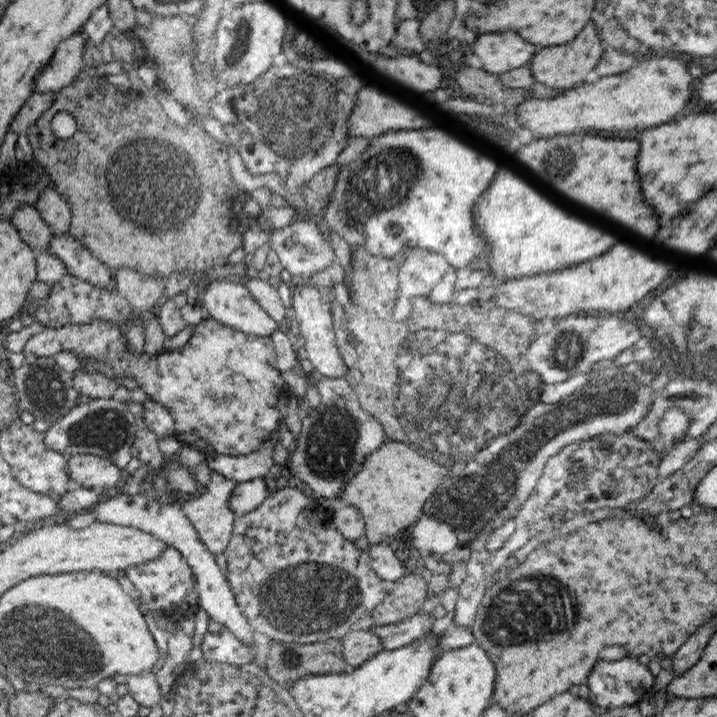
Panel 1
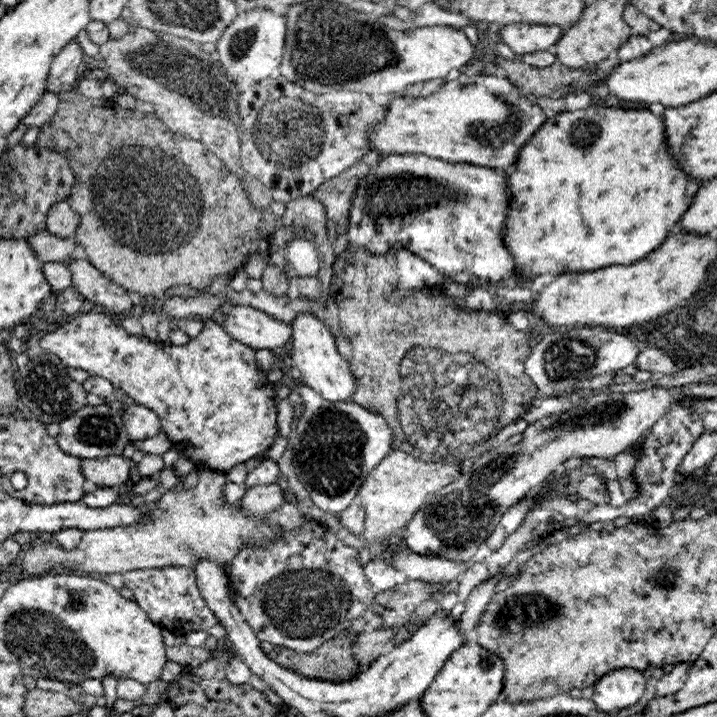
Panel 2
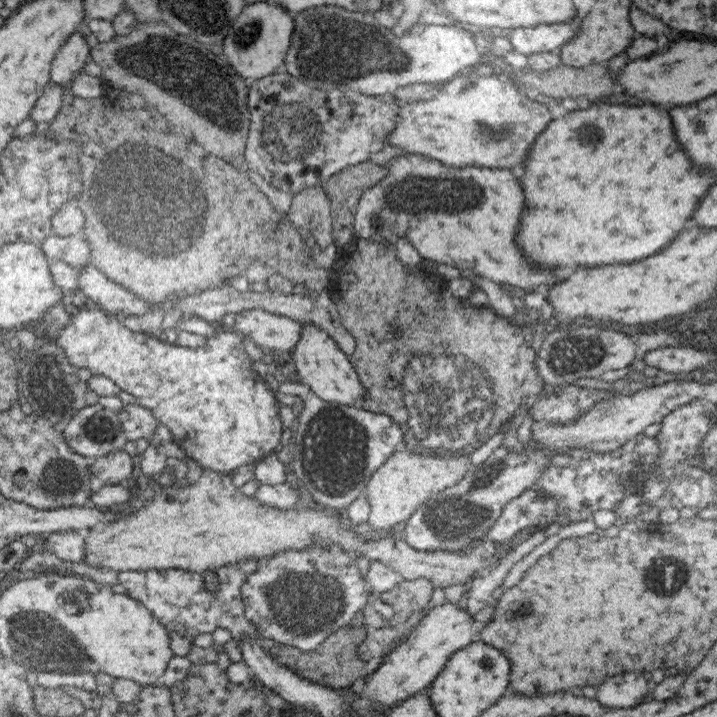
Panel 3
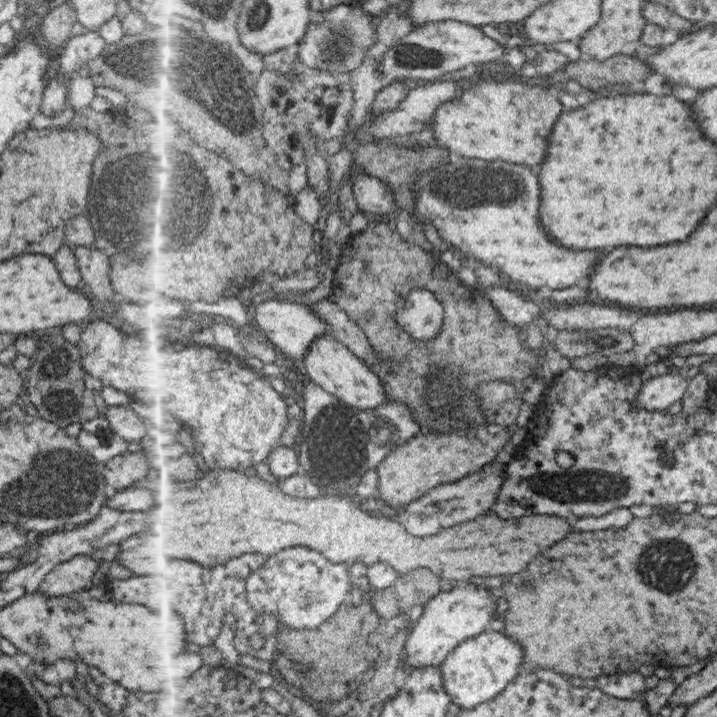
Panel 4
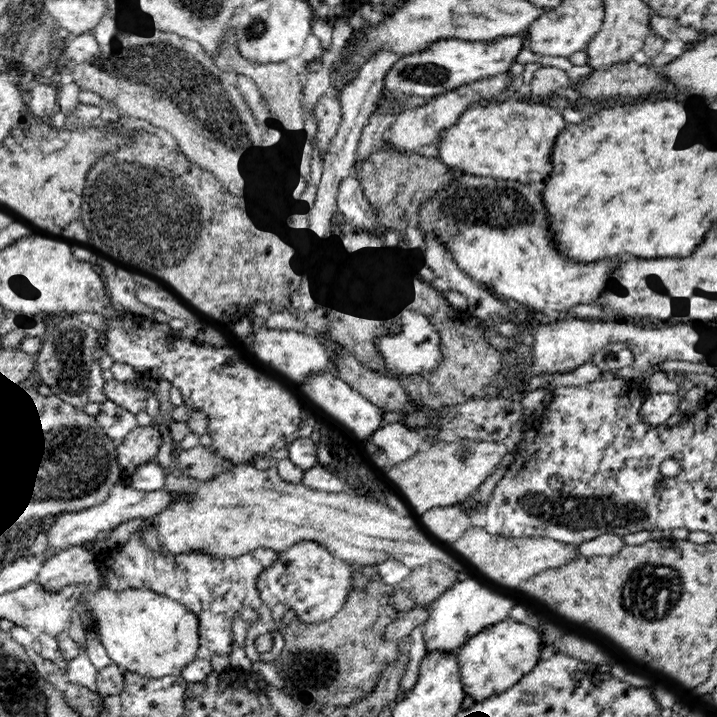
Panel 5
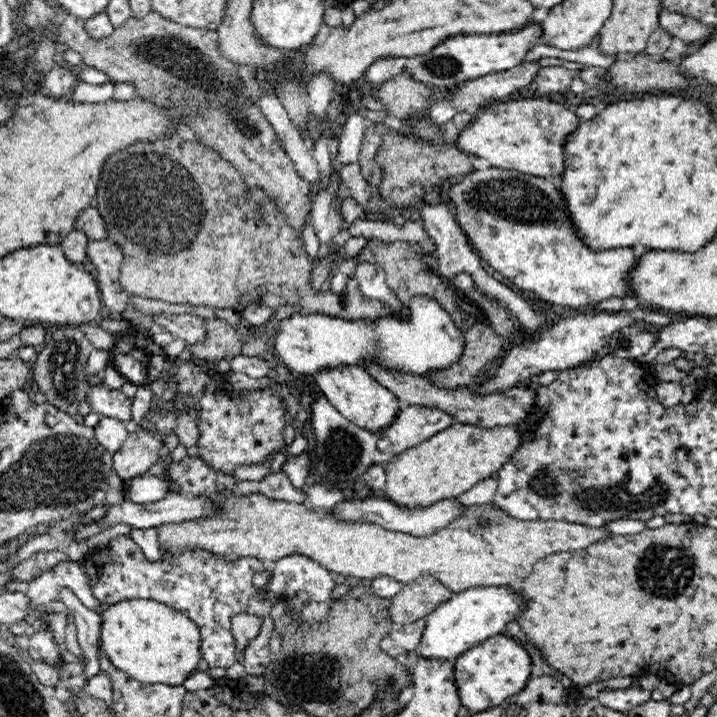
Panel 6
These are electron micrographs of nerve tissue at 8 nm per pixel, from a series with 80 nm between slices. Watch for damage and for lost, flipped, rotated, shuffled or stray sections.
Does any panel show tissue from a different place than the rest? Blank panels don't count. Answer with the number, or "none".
none

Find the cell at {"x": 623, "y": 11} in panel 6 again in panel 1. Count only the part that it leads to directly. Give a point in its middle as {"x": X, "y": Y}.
{"x": 563, "y": 67}

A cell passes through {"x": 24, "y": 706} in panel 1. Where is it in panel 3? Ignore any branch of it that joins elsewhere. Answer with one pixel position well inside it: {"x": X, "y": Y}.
{"x": 49, "y": 703}

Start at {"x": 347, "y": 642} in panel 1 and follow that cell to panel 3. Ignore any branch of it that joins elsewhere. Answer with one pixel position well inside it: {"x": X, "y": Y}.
{"x": 373, "y": 650}

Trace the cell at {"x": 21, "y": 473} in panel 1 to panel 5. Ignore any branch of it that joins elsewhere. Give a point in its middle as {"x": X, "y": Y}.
{"x": 51, "y": 459}

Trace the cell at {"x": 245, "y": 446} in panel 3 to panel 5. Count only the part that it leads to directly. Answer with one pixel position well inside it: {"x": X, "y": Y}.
{"x": 253, "y": 411}

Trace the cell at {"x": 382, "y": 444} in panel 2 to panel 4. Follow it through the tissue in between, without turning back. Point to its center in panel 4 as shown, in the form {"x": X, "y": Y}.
{"x": 338, "y": 442}

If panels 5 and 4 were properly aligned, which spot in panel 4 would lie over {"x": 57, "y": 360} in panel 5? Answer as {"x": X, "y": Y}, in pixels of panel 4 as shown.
{"x": 49, "y": 379}

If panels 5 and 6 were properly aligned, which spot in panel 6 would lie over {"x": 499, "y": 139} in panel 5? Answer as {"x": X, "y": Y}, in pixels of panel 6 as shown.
{"x": 505, "y": 132}

